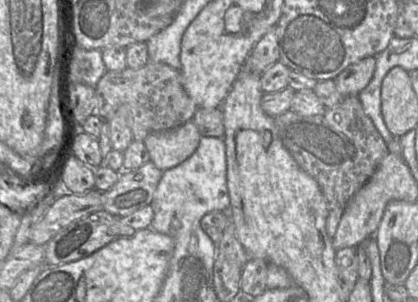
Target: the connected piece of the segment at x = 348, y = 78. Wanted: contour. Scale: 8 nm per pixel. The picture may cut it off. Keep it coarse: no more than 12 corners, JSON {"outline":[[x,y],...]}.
{"outline":[[376,57],[349,65],[335,78],[343,96],[358,96],[373,77]]}

